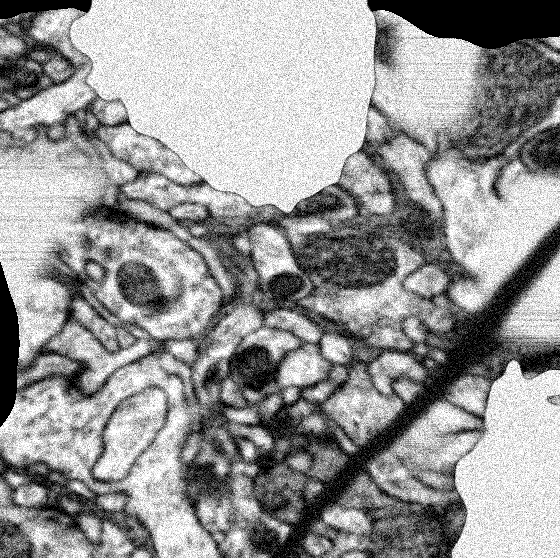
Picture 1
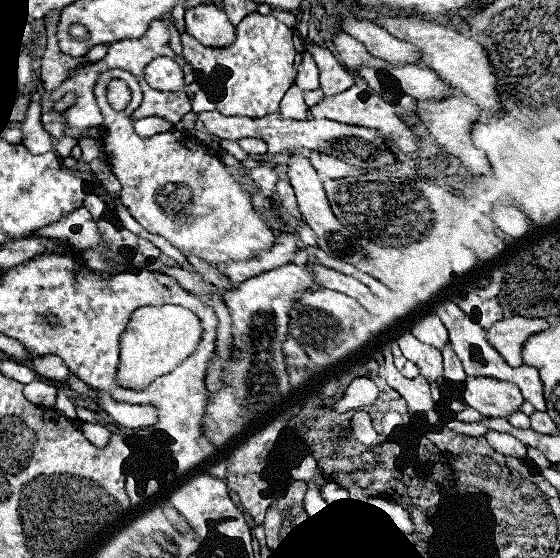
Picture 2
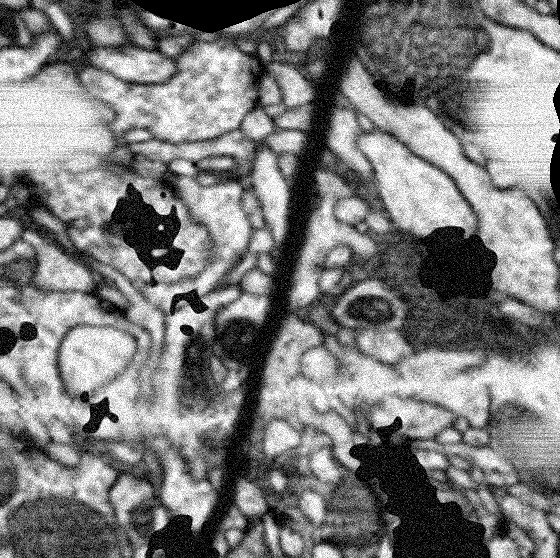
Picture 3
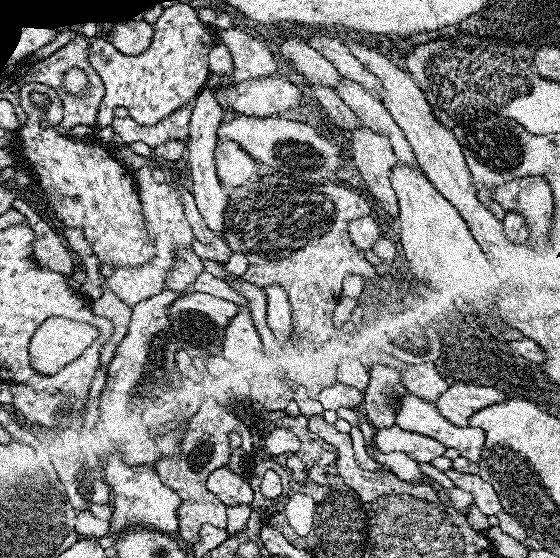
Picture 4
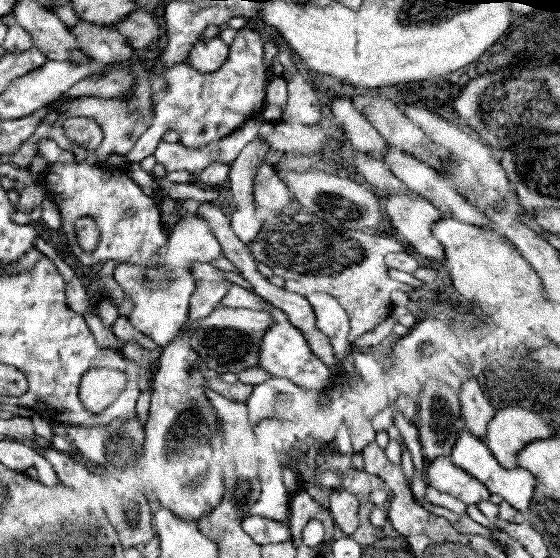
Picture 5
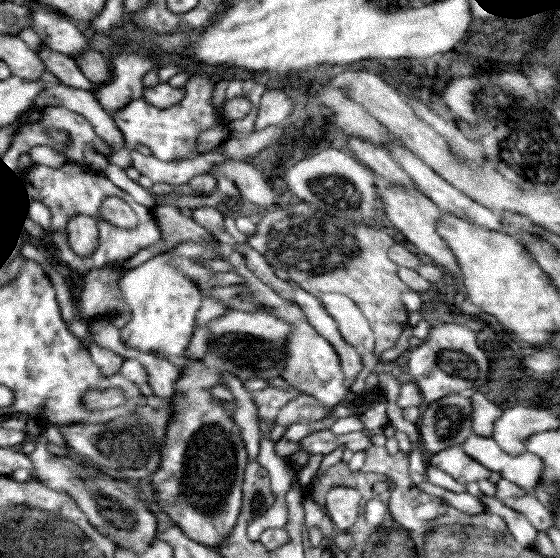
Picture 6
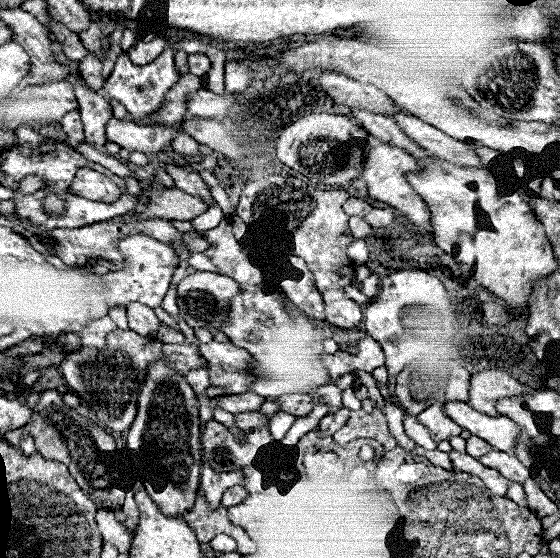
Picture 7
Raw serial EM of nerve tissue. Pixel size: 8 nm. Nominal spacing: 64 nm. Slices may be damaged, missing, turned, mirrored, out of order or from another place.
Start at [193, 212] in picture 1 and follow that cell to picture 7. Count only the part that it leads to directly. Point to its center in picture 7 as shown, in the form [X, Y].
[187, 145]

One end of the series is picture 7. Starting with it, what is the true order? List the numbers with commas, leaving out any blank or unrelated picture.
7, 6, 5, 4, 3, 2, 1

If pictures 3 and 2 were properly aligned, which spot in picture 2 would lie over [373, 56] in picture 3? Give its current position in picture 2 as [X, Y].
[512, 53]

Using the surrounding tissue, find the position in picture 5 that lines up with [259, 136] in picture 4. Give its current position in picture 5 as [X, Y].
[298, 179]

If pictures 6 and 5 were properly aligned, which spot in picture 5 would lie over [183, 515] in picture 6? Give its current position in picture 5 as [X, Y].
[172, 499]

